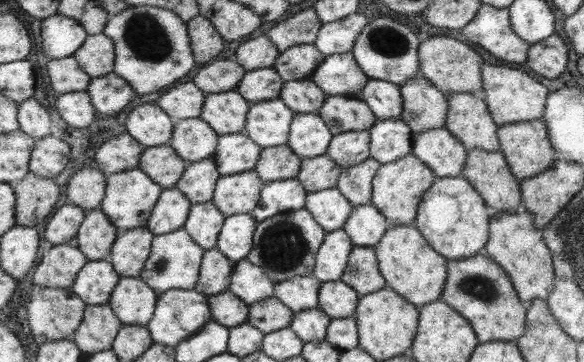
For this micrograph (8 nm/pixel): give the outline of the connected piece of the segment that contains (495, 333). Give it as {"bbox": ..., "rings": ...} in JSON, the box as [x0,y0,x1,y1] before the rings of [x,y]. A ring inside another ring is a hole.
{"bbox":[441,251,527,342],"rings":[[[485,251],[472,258],[448,260],[447,278],[441,300],[469,319],[480,342],[516,341],[526,330],[527,310],[510,275]]]}

